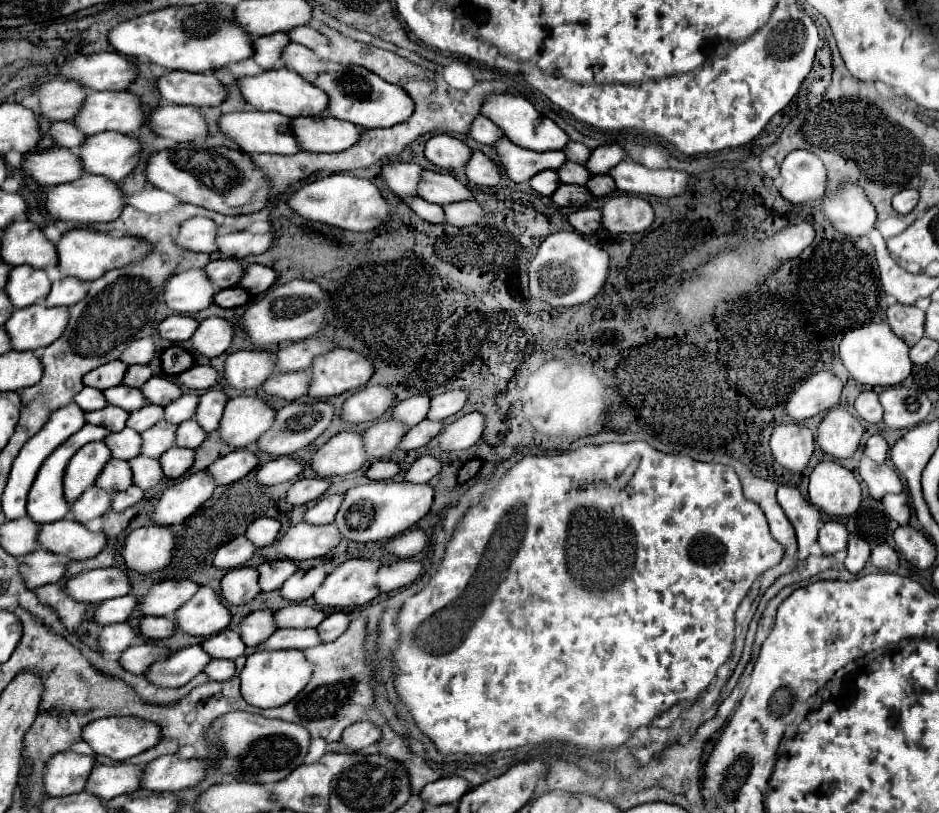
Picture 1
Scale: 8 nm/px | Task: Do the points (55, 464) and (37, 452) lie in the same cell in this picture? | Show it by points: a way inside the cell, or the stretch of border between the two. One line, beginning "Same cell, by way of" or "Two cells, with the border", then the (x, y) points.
Two cells, with the border (27, 515), (27, 496), (37, 477), (39, 468), (49, 457), (49, 454), (52, 454), (63, 442), (66, 442), (73, 434), (81, 430), (86, 423)

